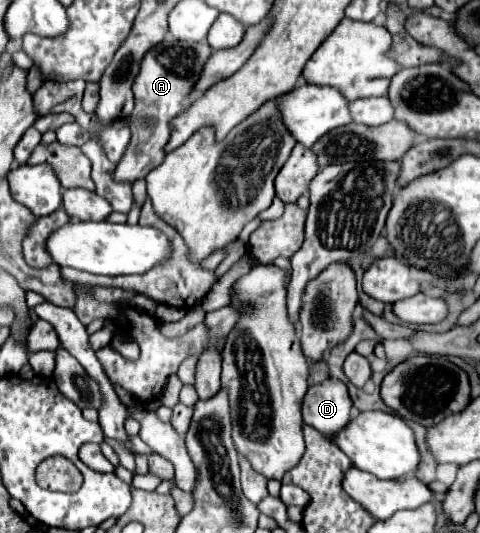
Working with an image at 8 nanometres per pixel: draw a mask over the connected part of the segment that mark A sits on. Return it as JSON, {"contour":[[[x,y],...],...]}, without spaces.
{"contour":[[[165,38],[159,46],[155,46],[141,62],[139,76],[133,84],[135,94],[135,110],[131,114],[131,142],[117,164],[115,180],[135,182],[137,178],[147,176],[149,170],[157,168],[165,158],[165,144],[171,136],[171,120],[179,116],[185,108],[183,102],[193,92],[193,84],[201,76],[201,68],[205,60],[209,60],[211,48],[207,42],[181,42],[173,38]]]}

